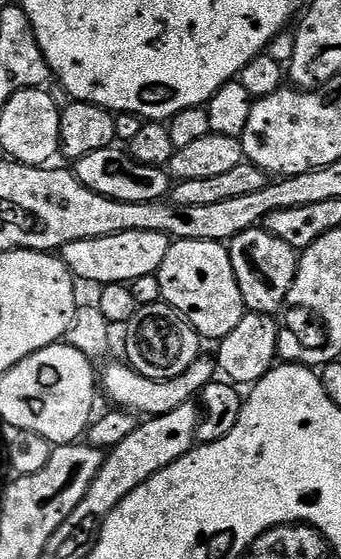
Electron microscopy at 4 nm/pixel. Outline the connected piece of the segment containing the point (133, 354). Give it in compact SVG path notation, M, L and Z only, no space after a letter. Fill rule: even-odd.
M166 302L146 303L137 306L134 317L126 325L128 331L124 335L124 351L126 362L129 367L133 367L142 377L151 379L169 379L178 377L178 373L186 373L190 365L194 365L196 359L201 358L202 340L200 335L174 309Z

